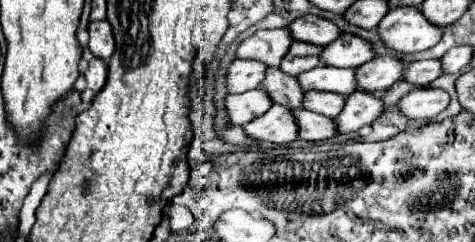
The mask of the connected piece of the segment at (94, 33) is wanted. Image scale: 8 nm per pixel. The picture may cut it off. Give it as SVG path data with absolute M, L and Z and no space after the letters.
M109 21L89 23L89 49L99 59L109 59L115 49L115 39Z

